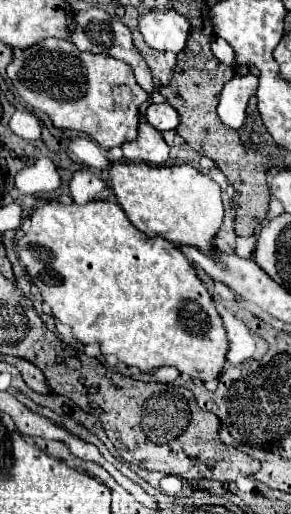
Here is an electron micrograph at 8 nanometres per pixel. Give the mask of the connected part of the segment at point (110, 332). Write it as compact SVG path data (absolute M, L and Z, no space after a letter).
M51 200L51 202L45 202L43 206L39 206L37 210L33 210L33 214L27 220L23 220L21 236L23 238L17 240L17 244L19 244L19 260L27 266L27 272L31 276L31 282L41 288L43 302L51 308L51 314L59 322L71 326L75 338L80 342L83 342L83 344L99 344L99 348L101 348L103 354L113 354L113 356L117 356L119 362L123 362L127 366L135 366L135 368L139 368L145 374L149 374L151 370L161 368L161 366L175 366L181 374L187 374L187 376L191 376L191 380L201 380L201 382L213 380L213 378L217 378L221 374L223 364L225 364L229 342L227 342L227 336L225 336L225 326L221 322L221 316L217 314L217 310L213 306L211 294L207 292L207 288L197 278L195 268L191 266L191 262L181 254L181 250L173 242L169 242L165 238L147 236L147 234L139 232L129 222L127 214L123 212L123 208L119 204L97 200L97 202L89 202L89 204L79 206L75 202L63 204L63 202Z

